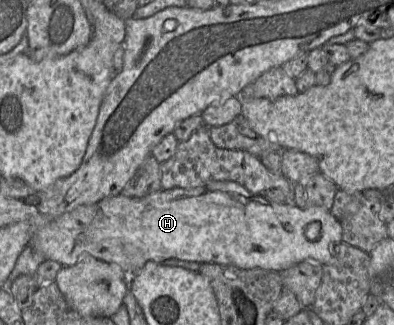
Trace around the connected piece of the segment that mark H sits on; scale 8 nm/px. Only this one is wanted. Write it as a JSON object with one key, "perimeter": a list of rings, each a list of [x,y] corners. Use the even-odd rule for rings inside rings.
{"perimeter":[[[213,181],[205,186],[160,190],[142,198],[116,195],[95,204],[80,206],[51,221],[33,236],[30,245],[44,259],[63,266],[76,264],[85,256],[118,264],[128,276],[138,273],[148,261],[161,263],[176,258],[198,263],[233,265],[240,269],[263,268],[281,272],[302,261],[327,264],[334,255],[334,247],[342,242],[342,227],[330,211],[320,206],[300,208],[276,203],[263,194],[253,194],[234,181]],[[312,222],[321,225],[317,240],[308,240],[305,231]]]}

